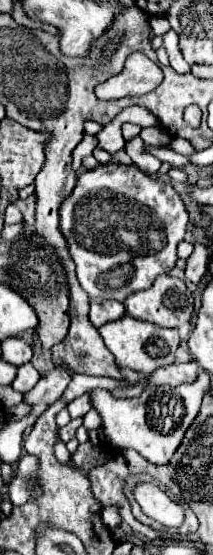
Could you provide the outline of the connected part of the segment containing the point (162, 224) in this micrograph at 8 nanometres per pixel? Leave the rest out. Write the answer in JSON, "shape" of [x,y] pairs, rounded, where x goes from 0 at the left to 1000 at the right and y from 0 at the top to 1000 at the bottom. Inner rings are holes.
{"shape":[[[498,294],[366,315],[357,337],[291,362],[272,377],[282,416],[310,431],[338,470],[357,474],[357,499],[423,542],[592,542],[638,524],[695,521],[742,495],[798,492],[836,470],[826,445],[864,434],[883,413],[883,380],[826,341],[751,323],[667,312],[638,297]]]}

